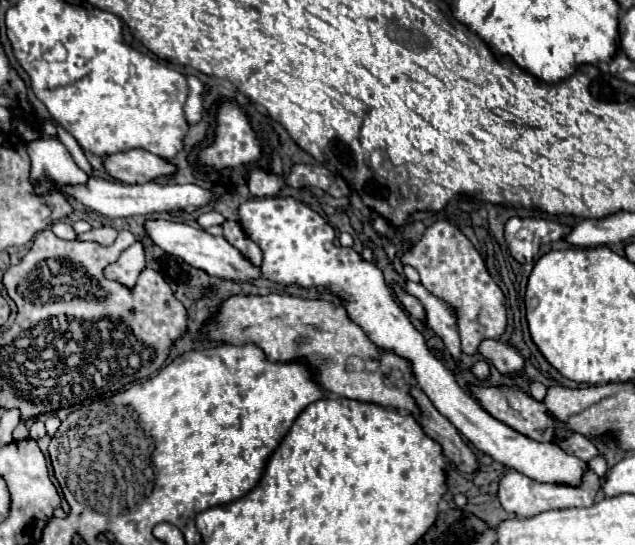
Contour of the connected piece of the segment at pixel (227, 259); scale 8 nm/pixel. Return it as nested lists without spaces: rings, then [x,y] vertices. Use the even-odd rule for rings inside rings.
[[[146,220],[144,230],[152,238],[152,242],[160,246],[164,252],[168,252],[170,256],[182,258],[190,266],[200,268],[210,276],[244,280],[244,282],[248,282],[250,278],[260,278],[260,268],[248,264],[248,260],[244,260],[244,256],[240,256],[240,252],[236,252],[236,248],[232,248],[222,236],[216,238],[202,228],[194,228],[186,222],[174,222],[174,220]]]

